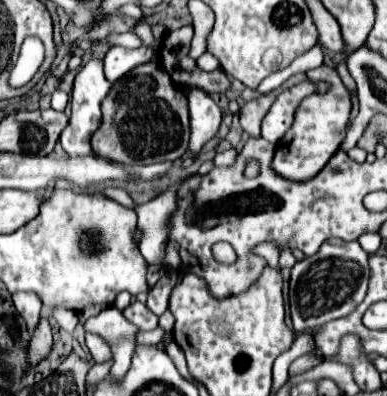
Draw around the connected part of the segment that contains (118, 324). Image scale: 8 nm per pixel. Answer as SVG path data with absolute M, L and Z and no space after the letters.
M106 308L100 314L86 320L84 330L90 334L98 334L104 338L114 354L114 364L110 374L114 380L122 380L132 364L132 356L136 350L136 334L138 326L130 324L118 308Z

